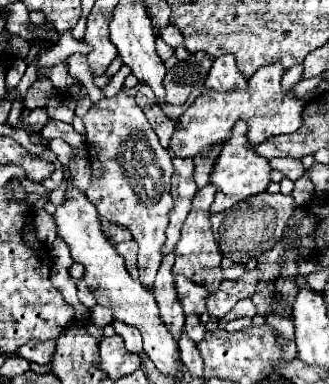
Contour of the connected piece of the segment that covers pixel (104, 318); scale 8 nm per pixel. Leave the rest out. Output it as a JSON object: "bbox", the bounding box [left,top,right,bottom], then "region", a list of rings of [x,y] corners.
{"bbox":[89,306,113,328],"region":[[[93,306],[93,308],[89,310],[89,314],[91,314],[91,322],[93,322],[95,326],[99,326],[99,328],[103,328],[103,326],[107,326],[107,324],[113,322],[113,312],[107,310],[107,308]]]}

